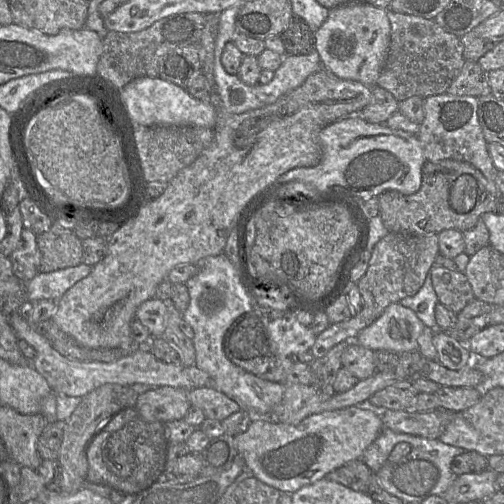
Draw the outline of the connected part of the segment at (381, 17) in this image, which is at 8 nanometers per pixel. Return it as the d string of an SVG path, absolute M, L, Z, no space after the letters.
M352 3L329 10L327 19L315 32L315 48L321 58L322 67L341 79L375 86L390 46L389 9L367 3Z

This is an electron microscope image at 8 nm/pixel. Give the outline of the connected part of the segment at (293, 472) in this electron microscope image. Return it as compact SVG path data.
M356 405L310 415L298 425L281 423L270 417L253 417L248 430L235 435L234 444L254 477L282 493L292 494L305 485L324 478L331 471L361 459L364 451L376 440L384 428L382 418L370 405Z

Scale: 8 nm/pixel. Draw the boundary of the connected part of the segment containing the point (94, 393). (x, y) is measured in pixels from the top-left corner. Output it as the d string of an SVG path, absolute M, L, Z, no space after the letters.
M114 383L103 384L81 397L81 401L76 409L65 420L66 424L57 458L61 474L61 492L75 493L84 486L83 447L86 440L103 418L113 413L119 413L124 408L134 407L137 397L138 394L131 386Z

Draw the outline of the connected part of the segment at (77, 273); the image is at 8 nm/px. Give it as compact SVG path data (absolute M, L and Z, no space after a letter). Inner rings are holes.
M80 263L74 267L67 267L48 273L38 273L25 283L25 297L36 302L50 299L57 302L62 295L76 282L85 278L91 272L92 266Z

